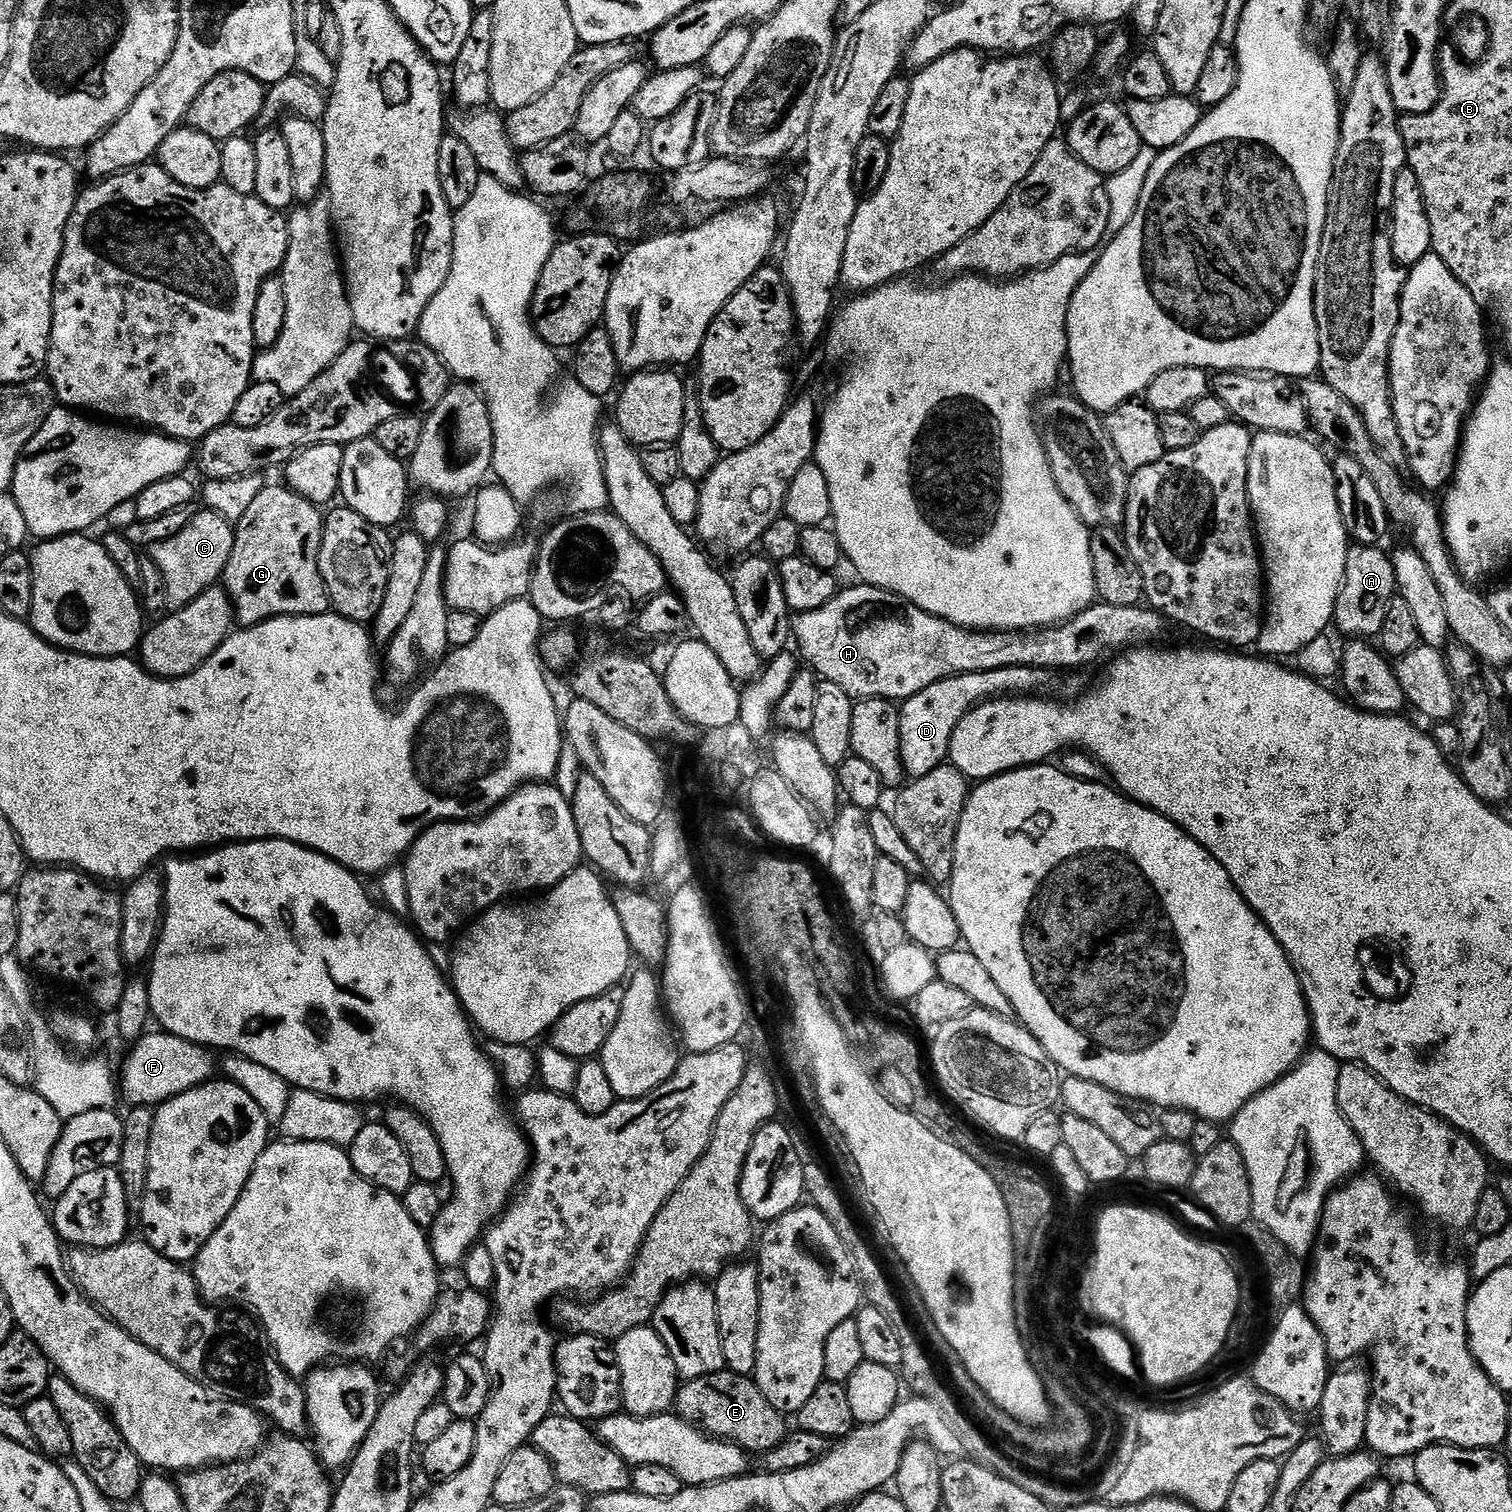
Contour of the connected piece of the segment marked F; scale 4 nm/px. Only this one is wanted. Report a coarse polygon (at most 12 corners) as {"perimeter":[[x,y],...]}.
{"perimeter":[[163,1030],[127,1050],[118,1088],[159,1106],[213,1079],[213,1053]]}

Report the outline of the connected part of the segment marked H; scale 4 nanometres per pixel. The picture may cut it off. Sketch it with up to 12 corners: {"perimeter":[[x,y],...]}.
{"perimeter":[[856,582],[795,613],[799,655],[856,700],[1152,646],[1148,606],[963,628]]}

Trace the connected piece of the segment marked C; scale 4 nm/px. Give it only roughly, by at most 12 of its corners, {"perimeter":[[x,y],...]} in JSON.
{"perimeter":[[200,510],[152,545],[169,609],[223,577],[236,529]]}

